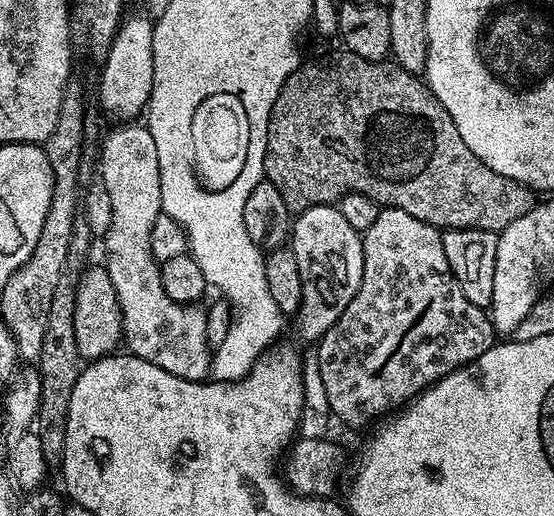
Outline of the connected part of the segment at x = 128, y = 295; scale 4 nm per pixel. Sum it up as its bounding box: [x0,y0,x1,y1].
[98,120,214,382]

